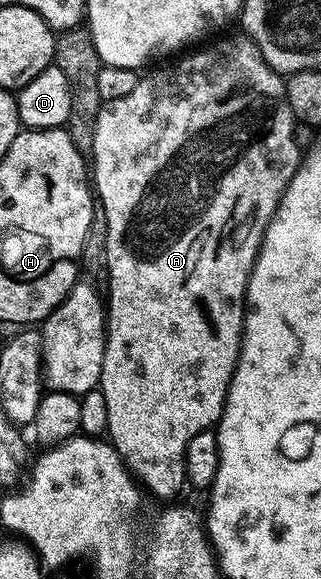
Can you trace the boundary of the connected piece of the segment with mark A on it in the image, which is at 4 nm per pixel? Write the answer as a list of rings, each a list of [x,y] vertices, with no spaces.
[[[245,34],[230,36],[227,40],[218,40],[215,44],[207,46],[203,52],[194,52],[191,56],[186,56],[183,60],[178,60],[175,64],[170,64],[167,68],[158,68],[155,72],[147,71],[139,79],[135,88],[131,90],[125,98],[116,98],[103,103],[98,111],[96,126],[94,127],[94,155],[92,157],[92,188],[100,201],[100,210],[106,215],[106,272],[110,275],[110,296],[108,292],[108,303],[106,310],[106,349],[104,350],[104,362],[102,363],[102,382],[100,391],[104,394],[104,403],[108,406],[108,433],[109,443],[114,445],[116,451],[121,454],[122,461],[127,468],[134,473],[141,485],[151,488],[158,496],[174,496],[181,490],[182,484],[187,483],[186,478],[186,451],[192,438],[196,438],[198,432],[213,429],[217,425],[218,419],[222,417],[222,411],[226,405],[226,395],[230,389],[230,383],[234,377],[234,371],[238,365],[238,355],[242,349],[242,333],[246,327],[246,313],[248,311],[247,288],[250,282],[250,275],[254,270],[254,263],[258,258],[258,252],[262,248],[262,240],[265,238],[266,227],[270,225],[270,219],[274,217],[274,211],[278,209],[278,204],[282,196],[286,193],[286,188],[293,182],[293,178],[298,173],[298,165],[301,164],[304,155],[303,149],[298,149],[298,136],[294,133],[296,121],[292,114],[292,106],[288,106],[286,97],[286,82],[279,73],[276,73],[264,62],[264,58],[258,53],[256,42]]]

